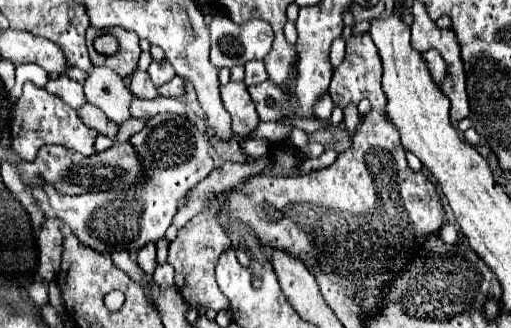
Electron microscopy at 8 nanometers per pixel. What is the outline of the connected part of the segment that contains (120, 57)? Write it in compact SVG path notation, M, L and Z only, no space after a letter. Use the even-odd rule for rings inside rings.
M88 28L86 30L86 46L88 46L88 54L94 66L106 66L112 68L118 76L126 78L134 72L136 64L138 64L138 56L140 56L140 46L138 46L138 36L134 36L134 32L126 32L124 28L104 28L104 30L96 30L96 28ZM100 34L114 34L118 38L118 52L112 56L104 56L98 54L92 46L92 40Z

